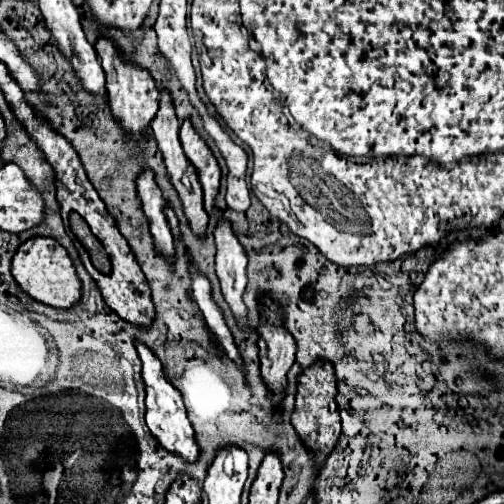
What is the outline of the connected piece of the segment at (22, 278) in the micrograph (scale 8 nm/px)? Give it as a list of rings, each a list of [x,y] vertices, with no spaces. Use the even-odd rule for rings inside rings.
[[[31,237],[21,243],[11,261],[11,273],[19,287],[31,295],[35,301],[41,301],[51,307],[69,309],[81,297],[81,281],[75,273],[75,267],[67,255],[67,251],[53,239],[53,237]]]

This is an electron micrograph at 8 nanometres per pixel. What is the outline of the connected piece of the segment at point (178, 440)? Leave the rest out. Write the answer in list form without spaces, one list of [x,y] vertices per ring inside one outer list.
[[[141,341],[135,343],[137,347],[137,353],[139,353],[139,359],[143,363],[143,383],[145,383],[145,405],[147,405],[147,413],[145,413],[145,419],[147,419],[147,427],[149,431],[157,437],[157,441],[171,453],[177,453],[181,455],[185,461],[195,461],[199,457],[199,447],[195,445],[195,433],[193,433],[193,427],[187,419],[187,413],[185,413],[185,405],[183,405],[183,397],[181,393],[167,381],[165,373],[163,373],[163,365],[161,361],[157,359],[157,355]]]

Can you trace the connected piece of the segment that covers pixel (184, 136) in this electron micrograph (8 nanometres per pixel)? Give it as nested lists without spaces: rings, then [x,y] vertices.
[[[183,121],[183,125],[181,125],[181,145],[183,145],[183,151],[185,151],[187,159],[195,167],[201,185],[203,185],[205,211],[211,213],[217,191],[219,191],[221,169],[219,169],[213,153],[209,151],[209,147],[201,141],[201,137],[195,133],[195,129],[191,127],[189,121]]]

